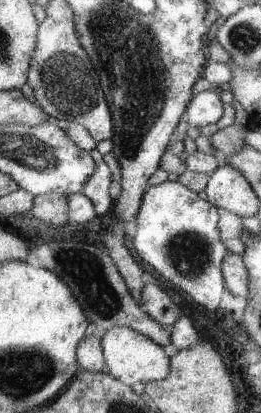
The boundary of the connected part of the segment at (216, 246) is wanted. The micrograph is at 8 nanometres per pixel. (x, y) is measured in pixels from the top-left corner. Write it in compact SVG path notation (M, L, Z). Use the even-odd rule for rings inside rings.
M160 182L144 190L138 214L132 224L132 246L136 256L142 258L154 272L192 296L196 304L206 310L216 310L226 288L222 262L230 254L226 244L218 238L218 212L206 200L200 200L194 190L182 182Z

